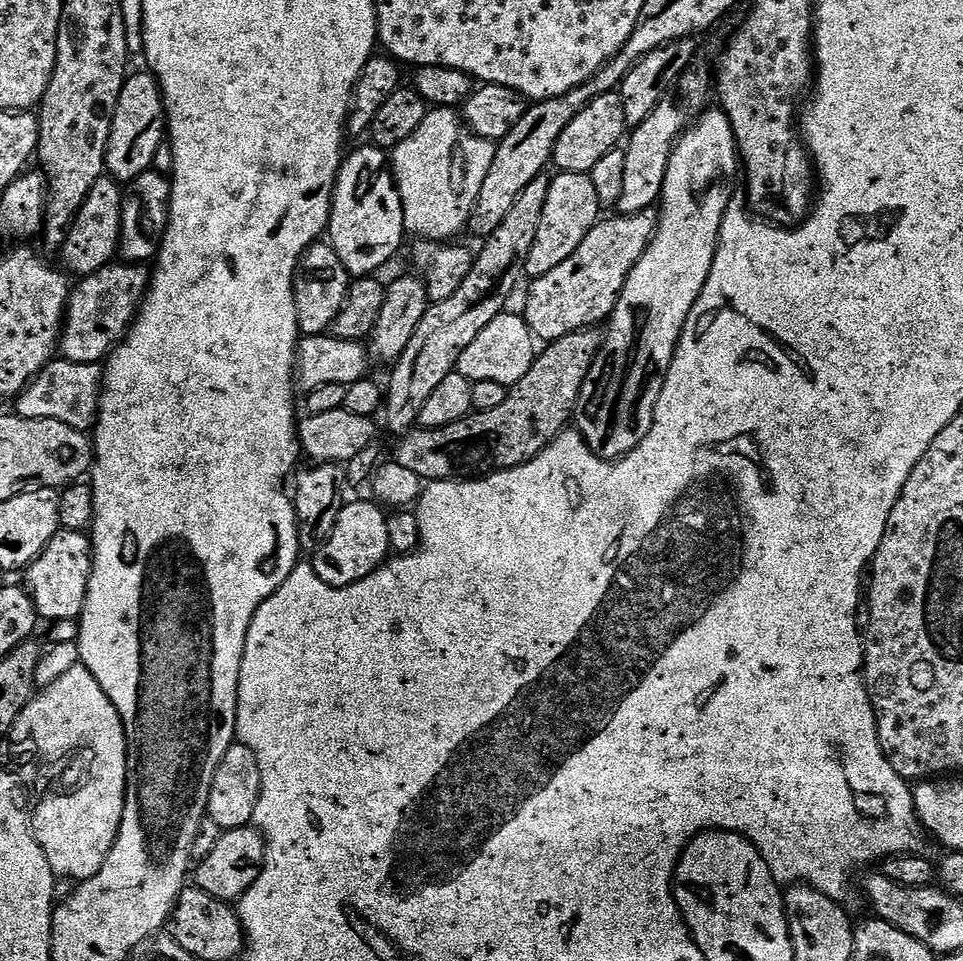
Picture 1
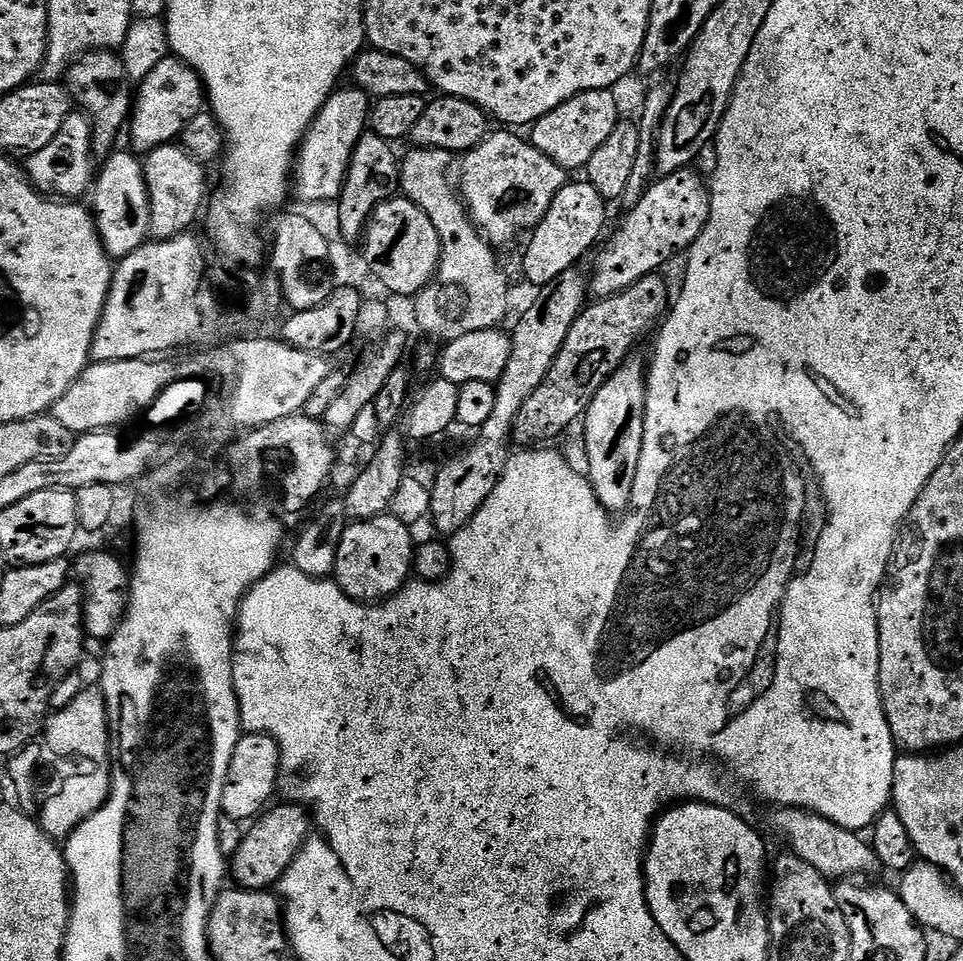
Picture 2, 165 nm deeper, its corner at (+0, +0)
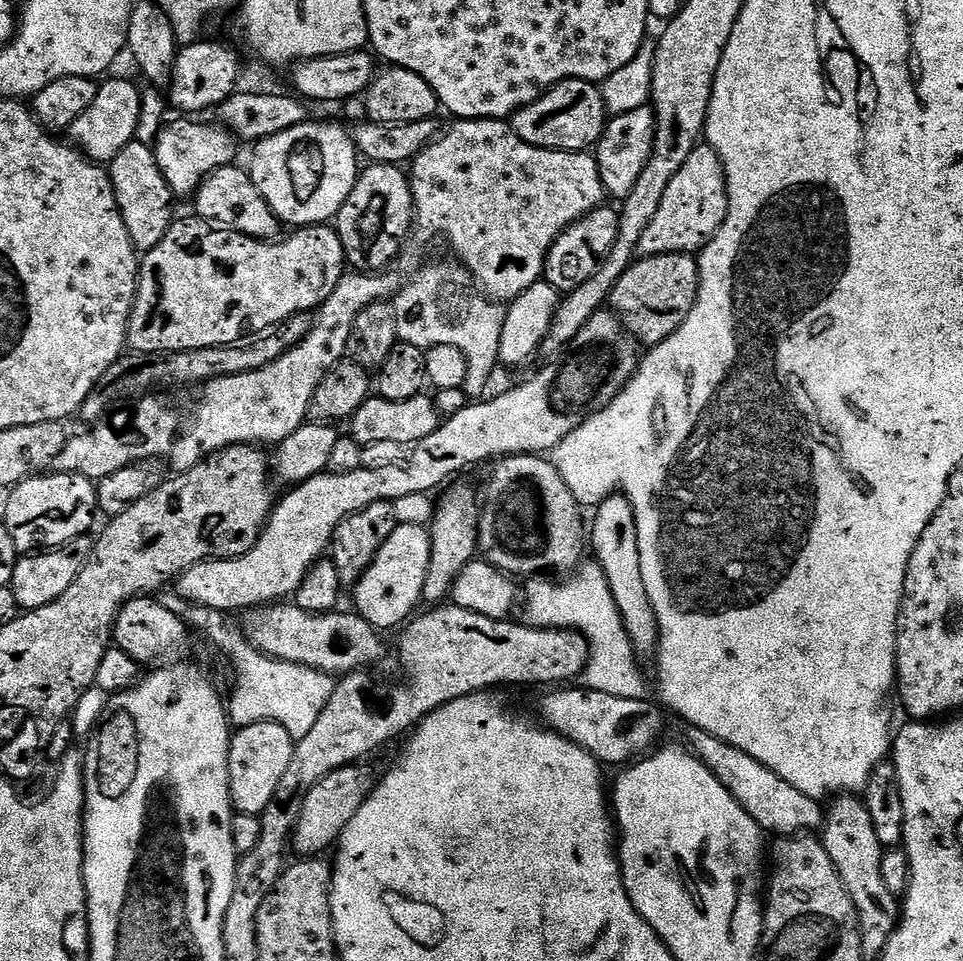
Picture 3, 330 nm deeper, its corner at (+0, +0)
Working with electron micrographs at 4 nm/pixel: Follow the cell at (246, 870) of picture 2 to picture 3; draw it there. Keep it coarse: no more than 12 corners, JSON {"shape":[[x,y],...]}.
{"shape":[[367,763],[330,773],[302,802],[293,853],[331,849],[376,787]]}

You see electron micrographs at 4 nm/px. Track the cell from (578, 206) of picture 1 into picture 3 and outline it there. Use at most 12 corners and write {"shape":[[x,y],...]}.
{"shape":[[595,208],[550,246],[543,279],[560,294],[594,278],[620,213]]}

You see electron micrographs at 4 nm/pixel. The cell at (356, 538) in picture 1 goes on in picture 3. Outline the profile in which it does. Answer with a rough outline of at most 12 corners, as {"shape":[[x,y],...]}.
{"shape":[[397,523],[354,586],[355,611],[377,630],[417,611],[429,529]]}

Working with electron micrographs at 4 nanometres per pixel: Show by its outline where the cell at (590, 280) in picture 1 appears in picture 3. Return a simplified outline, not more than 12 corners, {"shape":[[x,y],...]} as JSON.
{"shape":[[697,146],[637,257],[699,253],[728,213],[724,167]]}

